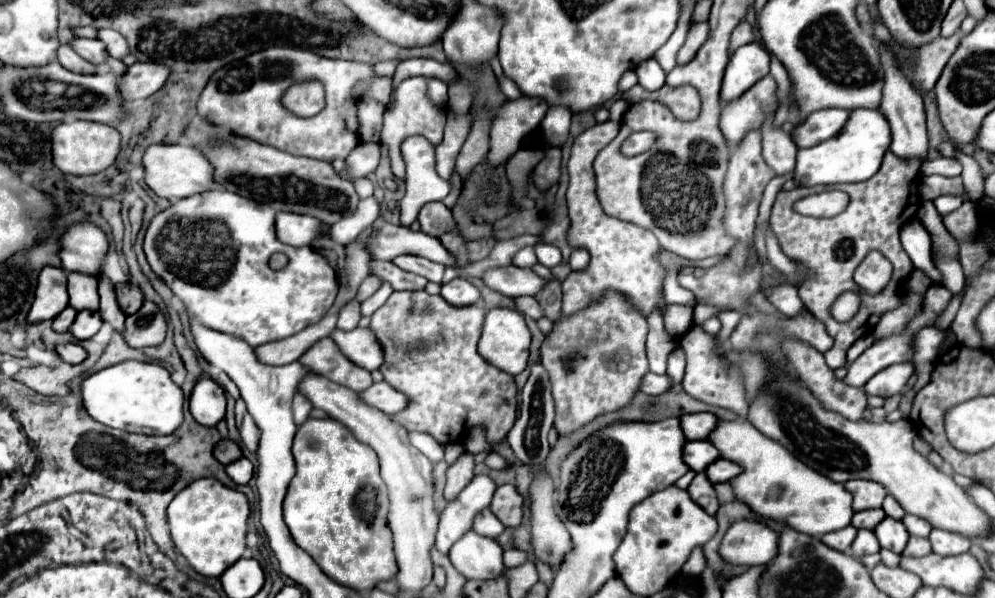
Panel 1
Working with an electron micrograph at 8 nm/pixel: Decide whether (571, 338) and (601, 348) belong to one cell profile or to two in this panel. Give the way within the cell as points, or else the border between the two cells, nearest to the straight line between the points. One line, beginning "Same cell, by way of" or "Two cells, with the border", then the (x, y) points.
Same cell, by way of (585, 350)

